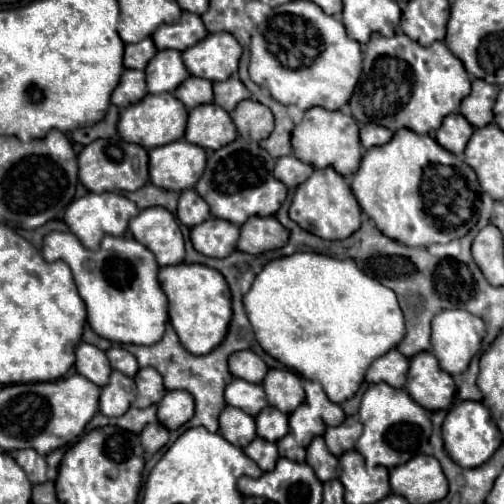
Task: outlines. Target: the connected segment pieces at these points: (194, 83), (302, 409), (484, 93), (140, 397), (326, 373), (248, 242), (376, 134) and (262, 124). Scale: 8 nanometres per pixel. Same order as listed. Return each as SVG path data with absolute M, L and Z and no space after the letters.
M189 77L187 81L183 81L177 87L175 97L179 101L183 101L183 105L187 109L211 103L213 101L213 83L207 79L201 79L201 77Z
M301 403L289 415L289 427L291 427L291 433L297 441L297 445L301 445L301 447L309 447L313 437L319 437L325 433L325 423L321 421L321 417L317 417L305 403Z
M475 79L473 89L465 101L461 101L461 113L473 127L485 127L493 123L493 103L497 99L499 87L487 81Z
M139 369L137 377L137 399L135 399L135 407L149 407L161 401L161 397L165 395L165 387L161 381L161 375L155 369Z
M309 251L273 259L255 277L249 293L243 297L243 303L255 339L263 351L299 377L321 383L333 403L351 399L363 383L369 365L389 349L395 349L405 335L405 319L395 291L361 271L355 259L333 259L329 255Z
M251 217L241 225L241 237L237 249L243 253L263 253L283 247L289 239L289 231L275 217Z
M367 123L361 127L361 145L365 149L371 149L371 147L381 147L385 143L389 143L393 139L393 131L391 129L385 129L381 125L373 125L373 123Z
M241 101L231 117L237 133L247 141L263 141L273 131L273 113L259 101Z

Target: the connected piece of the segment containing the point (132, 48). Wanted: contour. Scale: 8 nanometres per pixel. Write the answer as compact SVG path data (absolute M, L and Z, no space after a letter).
M147 37L139 43L125 47L125 67L127 69L145 69L147 63L155 57L157 47L153 45L153 39Z

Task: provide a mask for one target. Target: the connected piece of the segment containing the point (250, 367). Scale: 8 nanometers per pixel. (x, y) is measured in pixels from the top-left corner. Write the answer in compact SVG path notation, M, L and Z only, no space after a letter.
M237 351L229 357L229 369L233 377L245 379L249 383L261 383L269 371L265 361L253 351Z

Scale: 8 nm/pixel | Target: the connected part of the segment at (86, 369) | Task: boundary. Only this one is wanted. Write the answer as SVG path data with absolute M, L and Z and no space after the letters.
M79 343L75 355L77 355L75 367L83 377L89 377L99 387L105 387L109 383L111 365L107 361L105 351L101 351L89 343Z

